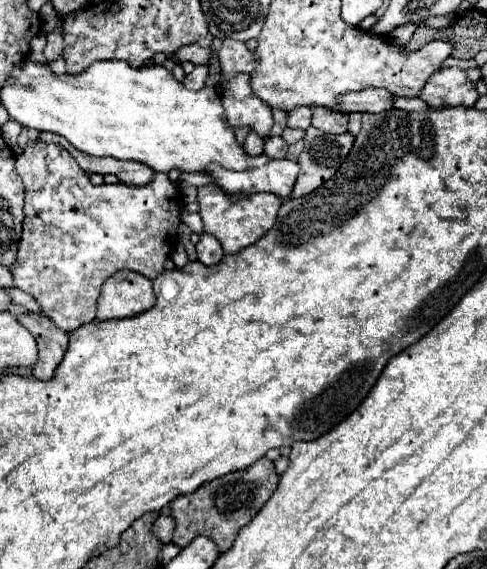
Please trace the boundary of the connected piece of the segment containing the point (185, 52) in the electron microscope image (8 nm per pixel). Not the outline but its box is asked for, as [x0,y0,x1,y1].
[173,44,213,66]

